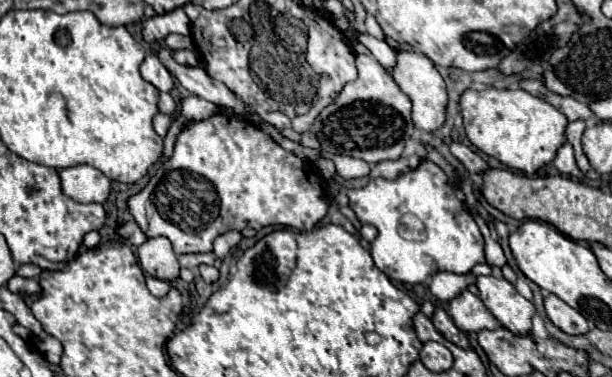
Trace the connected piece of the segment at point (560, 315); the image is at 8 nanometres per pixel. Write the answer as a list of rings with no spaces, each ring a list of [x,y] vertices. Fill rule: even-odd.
[[[550,293],[550,295],[544,297],[544,305],[546,305],[548,319],[558,329],[562,329],[564,333],[568,333],[568,335],[584,335],[588,331],[586,319],[576,309],[572,309],[568,303],[564,303],[560,297]]]

